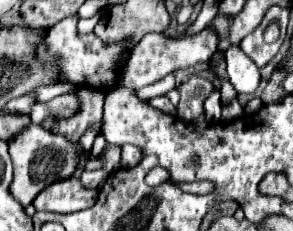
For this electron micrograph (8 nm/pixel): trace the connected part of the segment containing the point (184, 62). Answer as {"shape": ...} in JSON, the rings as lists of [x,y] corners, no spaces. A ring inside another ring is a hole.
{"shape":[[[208,24],[204,30],[196,32],[196,34],[186,34],[184,38],[172,38],[168,34],[146,34],[130,52],[130,58],[122,70],[122,80],[120,86],[128,86],[128,88],[142,88],[146,84],[152,84],[160,78],[164,78],[166,74],[180,70],[180,68],[188,68],[196,62],[204,62],[210,60],[214,50],[216,50],[216,42],[218,42],[218,34],[214,24]]]}

